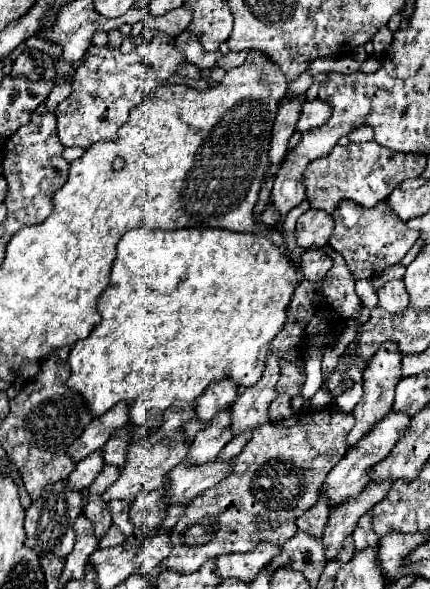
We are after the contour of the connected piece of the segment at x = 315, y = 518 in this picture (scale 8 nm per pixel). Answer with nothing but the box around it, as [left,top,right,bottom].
[296,498,330,538]

